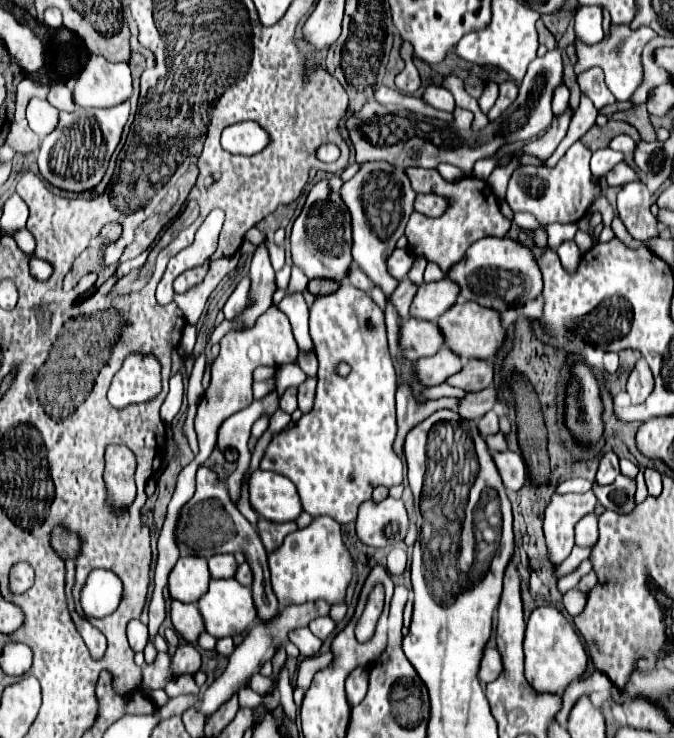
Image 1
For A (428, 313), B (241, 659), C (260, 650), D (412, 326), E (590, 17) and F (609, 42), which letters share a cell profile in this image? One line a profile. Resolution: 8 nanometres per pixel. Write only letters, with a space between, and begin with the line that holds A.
A
B C
D
E
F

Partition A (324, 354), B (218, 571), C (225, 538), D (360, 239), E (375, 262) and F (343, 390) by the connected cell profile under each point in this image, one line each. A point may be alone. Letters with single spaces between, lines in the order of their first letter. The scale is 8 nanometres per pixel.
A F
B
C
D E

